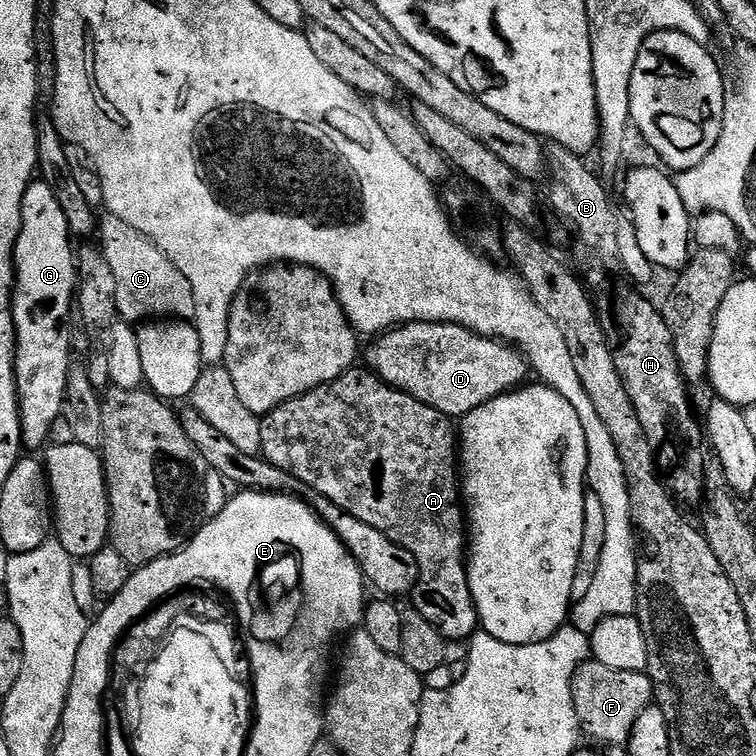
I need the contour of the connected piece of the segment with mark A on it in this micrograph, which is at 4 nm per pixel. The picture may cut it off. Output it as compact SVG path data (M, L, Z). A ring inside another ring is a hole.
M353 366L349 372L343 372L334 382L318 386L282 406L268 413L260 422L262 430L262 446L260 451L263 459L269 460L274 466L290 472L294 478L298 478L304 484L305 489L311 490L316 496L325 496L334 506L338 506L344 512L348 512L354 518L382 530L398 546L410 550L418 562L420 581L410 593L411 607L426 618L426 622L433 624L442 633L445 641L452 640L471 641L478 631L478 617L476 615L476 603L472 597L472 591L468 585L468 570L466 567L466 512L462 507L462 484L458 479L458 432L453 421L442 415L438 410L418 402L406 392L400 392L389 386L385 380L380 379L375 372L365 370L363 367Z

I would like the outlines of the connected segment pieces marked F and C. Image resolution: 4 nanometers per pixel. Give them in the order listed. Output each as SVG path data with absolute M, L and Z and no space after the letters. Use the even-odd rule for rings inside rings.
M594 658L578 666L572 679L572 693L581 733L603 746L627 745L638 714L654 704L652 679L647 672L610 670L610 666L602 666L602 662Z
M101 215L98 220L98 246L104 252L106 262L110 262L110 271L118 285L116 311L121 321L136 326L141 322L152 322L157 318L174 320L196 319L194 290L186 282L186 274L170 262L170 258L154 242L150 242L134 226L126 226L122 218Z

